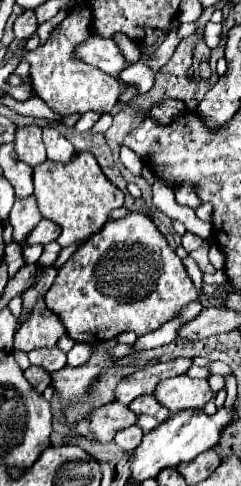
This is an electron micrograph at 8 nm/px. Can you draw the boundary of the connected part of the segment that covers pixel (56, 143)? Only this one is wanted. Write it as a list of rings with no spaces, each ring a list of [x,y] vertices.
[[[43,128],[43,142],[47,148],[47,158],[53,162],[65,164],[75,154],[71,142],[63,134],[59,134],[55,128]]]

